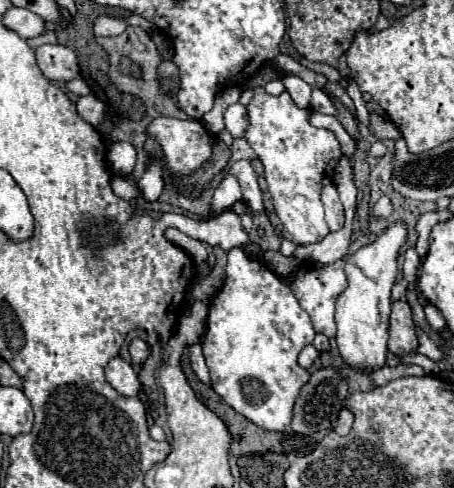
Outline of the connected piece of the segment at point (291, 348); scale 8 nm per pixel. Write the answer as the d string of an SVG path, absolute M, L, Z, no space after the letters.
M232 248L228 252L226 282L222 290L214 296L208 310L208 328L202 340L202 350L206 366L210 370L210 382L216 394L222 396L236 412L246 416L250 422L264 430L282 432L292 420L292 406L298 390L308 382L310 374L298 364L298 354L304 346L312 344L314 328L310 316L300 308L292 290L282 282L268 266L246 256L242 248Z

